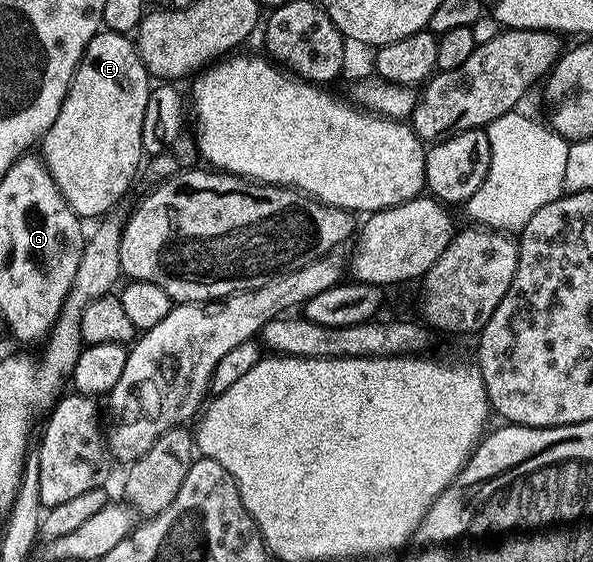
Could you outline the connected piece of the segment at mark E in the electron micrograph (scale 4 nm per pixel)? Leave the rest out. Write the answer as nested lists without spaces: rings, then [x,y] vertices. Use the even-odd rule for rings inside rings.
[[[99,31],[96,36],[88,43],[88,47],[82,56],[82,62],[78,64],[78,68],[74,71],[74,77],[70,80],[70,89],[66,92],[66,98],[62,100],[60,111],[56,115],[56,119],[52,123],[52,127],[46,132],[46,136],[41,138],[42,157],[46,160],[44,165],[45,172],[49,173],[54,188],[57,189],[59,195],[69,206],[72,212],[78,214],[79,218],[94,217],[101,218],[103,215],[109,214],[114,203],[125,193],[126,188],[130,185],[130,180],[134,177],[134,172],[138,169],[142,157],[144,161],[144,150],[142,147],[142,130],[147,128],[148,122],[144,119],[144,107],[148,107],[148,95],[152,88],[152,78],[146,72],[142,61],[138,58],[138,52],[133,40],[125,33],[112,33],[109,31]]]

